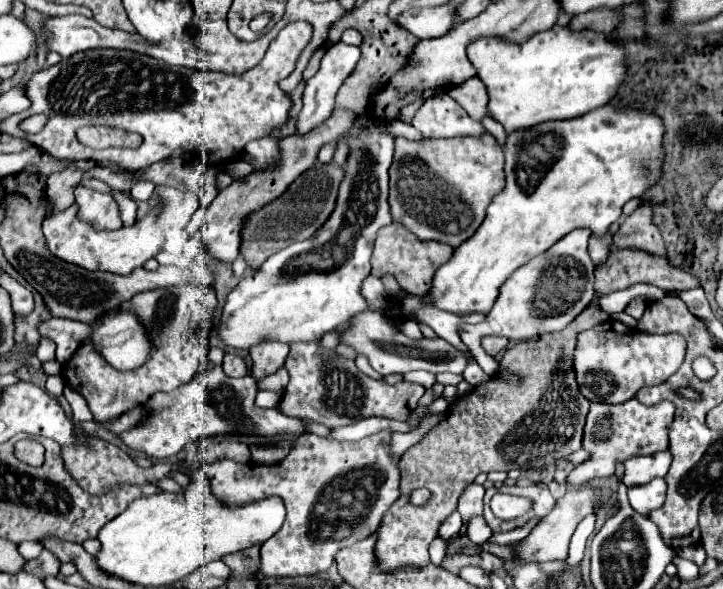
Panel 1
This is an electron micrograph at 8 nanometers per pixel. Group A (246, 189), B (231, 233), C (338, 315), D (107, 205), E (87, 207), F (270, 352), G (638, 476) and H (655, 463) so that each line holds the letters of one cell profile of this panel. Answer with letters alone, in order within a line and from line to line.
A B
C
D E
F
G H

